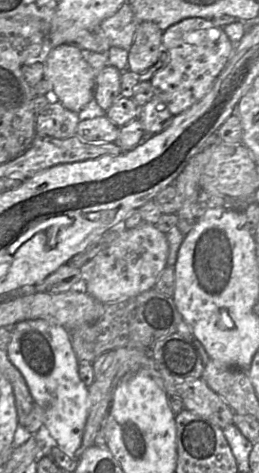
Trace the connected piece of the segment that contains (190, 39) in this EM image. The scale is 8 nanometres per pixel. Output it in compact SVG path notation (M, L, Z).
M186 18L162 34L162 68L150 79L154 96L176 116L202 99L229 61L233 45L223 28L203 18Z

